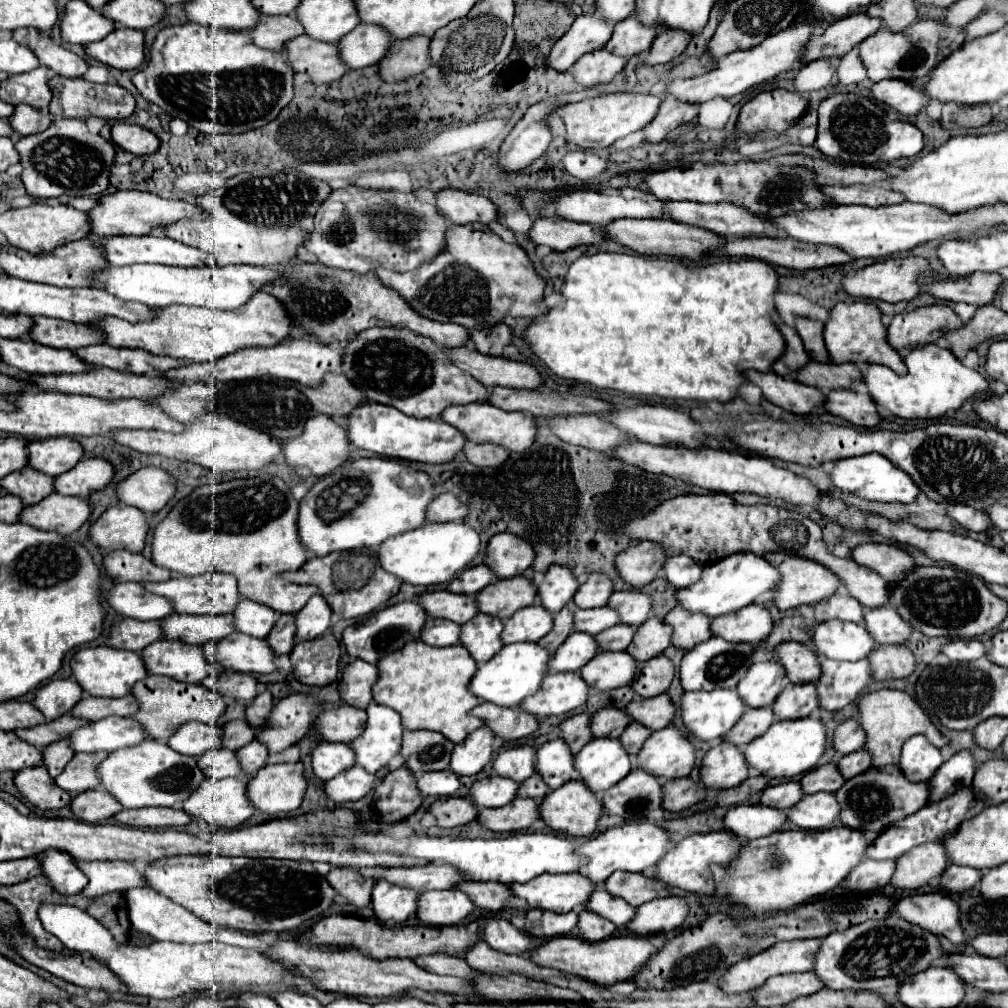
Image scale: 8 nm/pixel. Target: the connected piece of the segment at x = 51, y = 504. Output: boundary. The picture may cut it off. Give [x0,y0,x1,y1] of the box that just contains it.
[20,492,90,536]

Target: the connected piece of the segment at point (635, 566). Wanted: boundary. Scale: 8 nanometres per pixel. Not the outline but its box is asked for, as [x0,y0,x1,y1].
[616,542,664,588]

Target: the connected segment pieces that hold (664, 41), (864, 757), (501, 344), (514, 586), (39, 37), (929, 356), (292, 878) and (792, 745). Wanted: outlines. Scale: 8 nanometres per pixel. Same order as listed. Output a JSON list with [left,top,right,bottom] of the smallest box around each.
[[644,30,690,66],[836,750,870,780],[472,324,512,356],[474,576,536,622],[12,28,88,78],[862,344,990,418],[144,854,336,932],[746,718,826,778]]

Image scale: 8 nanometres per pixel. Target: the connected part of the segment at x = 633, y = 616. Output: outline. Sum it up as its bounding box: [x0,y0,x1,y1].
[608,590,652,628]

